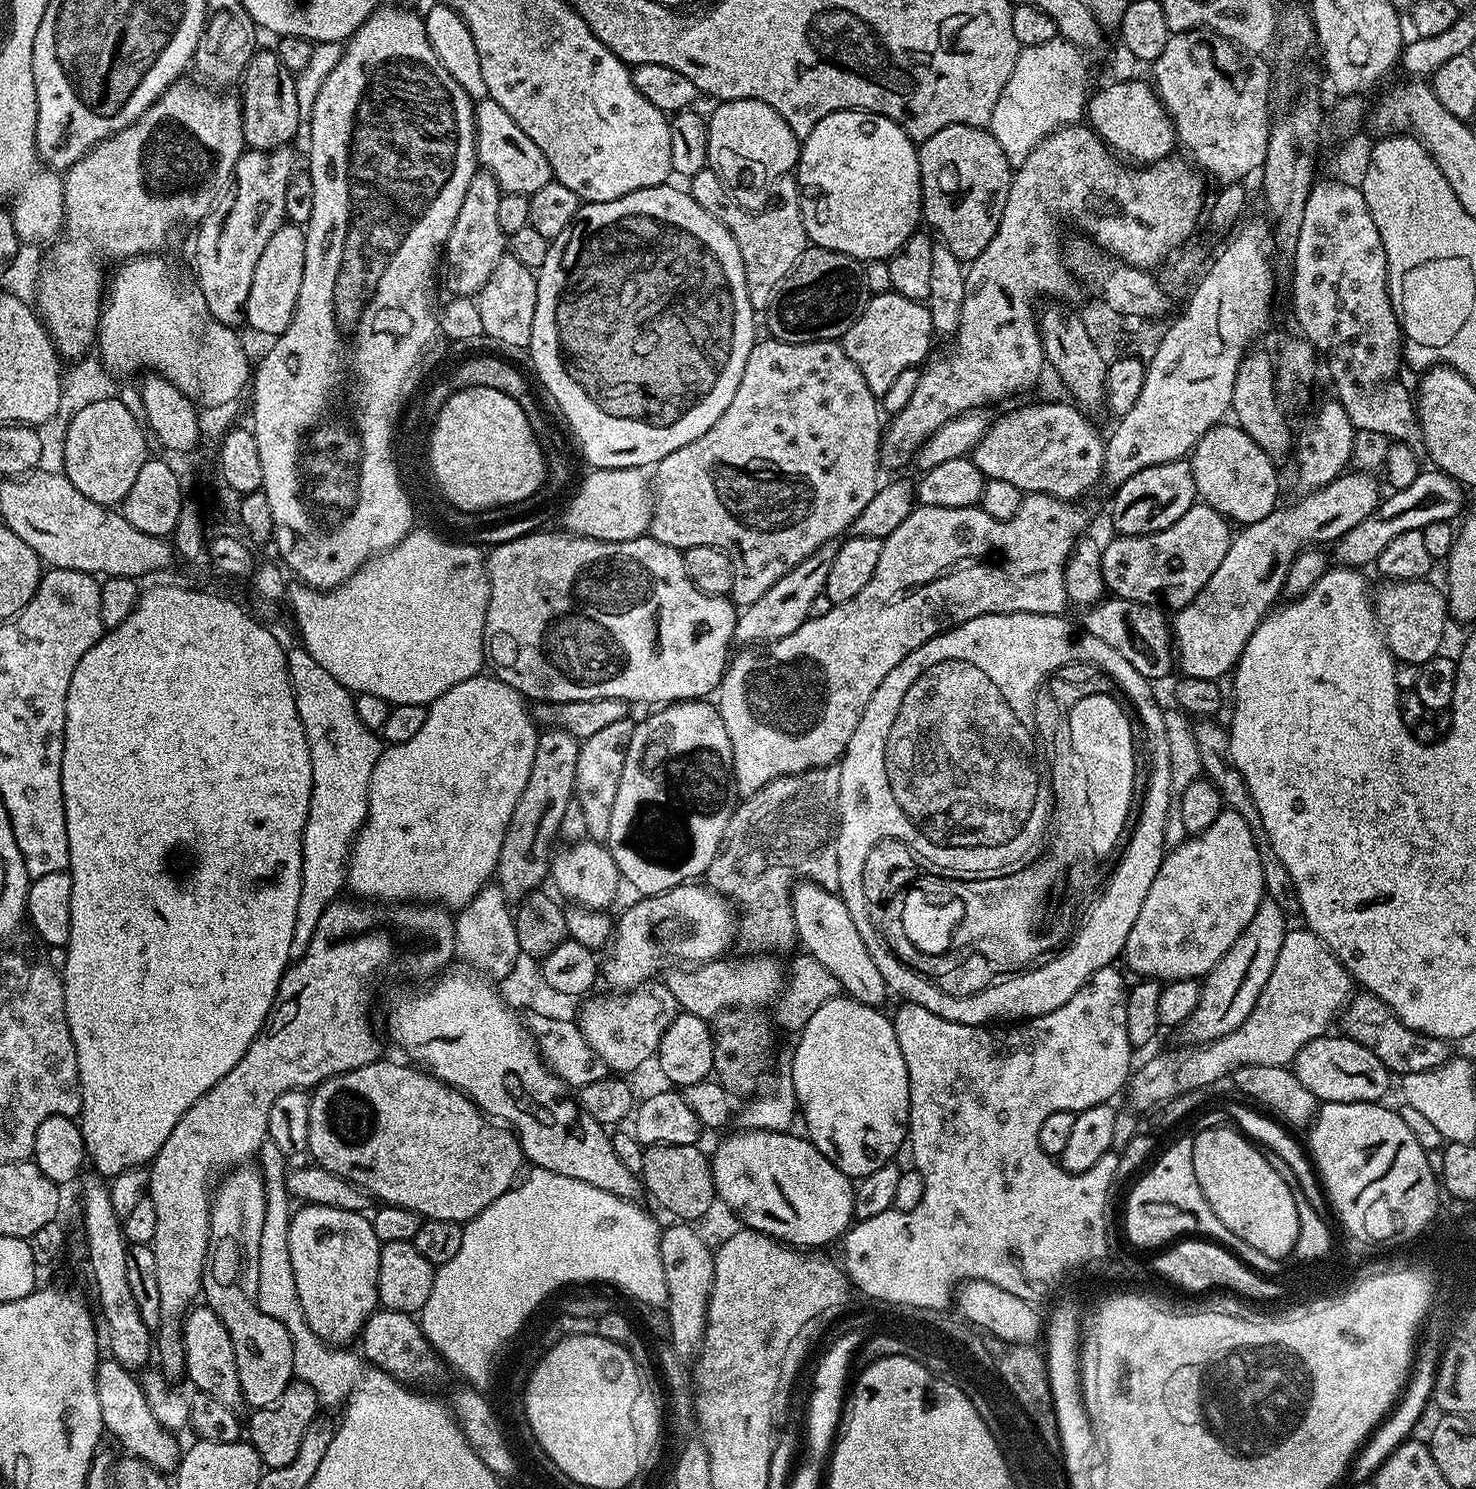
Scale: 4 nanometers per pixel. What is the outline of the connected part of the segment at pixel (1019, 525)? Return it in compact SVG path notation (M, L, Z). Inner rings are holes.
M1033 492L1025 495L1022 506L1018 510L1018 514L1009 520L999 520L998 518L990 518L990 514L986 514L978 506L975 508L951 508L950 506L926 506L920 504L913 507L912 513L904 519L902 526L898 526L898 530L894 530L888 536L884 537L882 546L882 554L878 558L878 567L874 570L874 578L870 578L870 582L866 582L866 586L859 594L854 594L854 598L850 598L850 602L842 602L841 604L834 604L830 610L830 614L824 615L823 618L814 618L808 620L802 626L798 626L798 630L794 630L794 634L786 634L786 638L778 638L773 644L765 644L763 646L748 646L740 653L731 657L730 663L724 670L724 677L720 680L718 689L718 707L720 710L720 717L722 722L726 722L726 734L730 734L730 746L732 747L732 765L734 766L734 778L736 779L736 790L741 797L747 798L752 796L758 790L762 790L772 780L778 779L780 776L793 776L799 772L805 772L811 768L824 768L828 764L836 764L840 757L843 756L846 746L850 742L850 737L854 734L854 729L858 726L858 722L862 719L862 710L866 710L866 702L870 702L870 698L874 698L874 690L878 690L878 686L882 686L882 678L886 678L886 674L890 674L890 670L894 670L894 666L898 666L898 662L902 662L902 658L906 658L914 650L918 650L918 646L922 646L930 638L939 636L942 632L947 632L949 628L956 628L960 624L970 622L970 618L978 618L986 614L1014 614L1015 612L1025 612L1026 614L1042 614L1043 616L1059 616L1065 610L1064 607L1069 607L1070 601L1066 594L1066 566L1068 559L1072 557L1073 550L1076 549L1076 541L1081 536L1085 535L1088 524L1088 516L1080 509L1079 503L1070 500L1059 500L1053 496L1048 496L1044 492Z

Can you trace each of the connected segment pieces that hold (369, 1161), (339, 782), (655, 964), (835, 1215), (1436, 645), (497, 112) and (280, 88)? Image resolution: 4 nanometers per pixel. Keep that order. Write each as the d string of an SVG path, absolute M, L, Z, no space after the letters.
M381 1058L370 1066L329 1076L315 1085L311 1093L307 1155L312 1155L317 1165L356 1184L370 1197L380 1199L381 1205L397 1204L417 1212L424 1220L449 1220L463 1225L517 1183L520 1164L525 1163L524 1151L515 1135L507 1127L493 1123L473 1100L419 1067L407 1067Z
M303 646L289 647L287 654L288 677L312 763L312 797L302 846L302 894L298 894L294 942L290 942L290 954L299 958L306 946L310 946L310 938L314 938L318 918L322 918L326 906L341 895L340 887L345 887L348 853L368 816L370 774L380 757L382 740L377 733L362 726L354 710L353 693L342 687L338 678L322 670Z
M685 882L677 886L677 888L672 888L669 892L663 892L657 896L645 896L643 898L637 899L637 904L632 904L624 913L621 914L620 920L615 921L614 931L612 934L612 939L610 941L610 947L607 949L608 957L603 957L602 960L602 980L609 984L609 989L612 990L627 990L630 988L637 988L639 984L649 983L653 978L659 977L661 973L665 971L669 966L695 966L698 964L704 964L707 960L718 960L725 955L724 952L728 947L731 946L732 940L737 939L738 936L738 912L735 907L730 903L728 897L721 896L719 892L712 891L711 888L705 886L700 882Z
M736 1130L711 1153L712 1177L719 1203L725 1204L745 1228L752 1228L800 1250L820 1250L831 1240L839 1241L854 1224L853 1181L826 1154L822 1154L803 1135L792 1136L791 1131Z
M1427 579L1392 580L1384 582L1380 589L1374 592L1374 611L1376 623L1384 633L1384 641L1392 651L1393 657L1402 664L1421 664L1434 658L1441 651L1440 643L1444 640L1444 627L1450 624L1448 615L1448 601L1445 593L1440 592L1432 584L1427 584Z
M487 98L481 100L481 104L479 101L474 108L476 114L476 158L479 167L488 171L496 179L501 193L513 192L527 197L533 196L554 178L550 170L550 162L546 162L546 154L542 154L542 150L538 150L538 146L534 146L534 141L531 138L526 138L526 134L522 134L522 126L518 126L514 122L514 118L510 118L510 114L506 114L506 110L502 110L502 106L498 106L498 102Z
M257 50L246 62L244 74L239 81L238 99L243 107L242 134L248 148L269 152L275 148L291 145L296 131L301 131L302 117L298 110L296 77L277 58L275 51Z

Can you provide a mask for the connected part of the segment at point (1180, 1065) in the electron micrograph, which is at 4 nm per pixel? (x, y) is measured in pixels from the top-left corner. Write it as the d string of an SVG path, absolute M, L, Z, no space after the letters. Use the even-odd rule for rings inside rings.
M1307 927L1290 930L1285 934L1282 950L1278 950L1278 962L1274 962L1274 970L1266 986L1262 986L1262 994L1258 994L1258 1002L1254 1010L1238 1026L1238 1030L1230 1030L1217 1040L1199 1046L1183 1046L1177 1052L1164 1052L1161 1056L1152 1056L1144 1065L1137 1067L1128 1077L1126 1085L1127 1103L1137 1113L1148 1114L1157 1106L1164 1105L1175 1096L1186 1094L1190 1090L1207 1089L1215 1080L1231 1077L1232 1073L1242 1066L1288 1066L1295 1060L1298 1050L1306 1046L1306 1042L1314 1042L1314 1038L1329 1035L1328 1028L1337 1023L1338 1017L1348 1001L1354 995L1354 981L1348 971L1338 962L1338 958Z

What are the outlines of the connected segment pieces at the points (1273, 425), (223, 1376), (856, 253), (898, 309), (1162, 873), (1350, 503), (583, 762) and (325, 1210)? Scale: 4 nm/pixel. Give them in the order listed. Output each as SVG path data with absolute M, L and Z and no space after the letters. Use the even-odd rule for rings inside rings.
M1249 351L1234 374L1234 394L1232 395L1231 415L1235 423L1272 459L1280 462L1284 455L1294 448L1294 434L1288 430L1288 420L1284 417L1285 409L1277 395L1274 383L1274 364L1264 352Z
M196 1306L185 1316L184 1353L186 1380L193 1384L191 1387L195 1391L210 1394L210 1398L215 1398L218 1402L222 1402L222 1406L233 1410L239 1409L244 1404L242 1386L238 1382L238 1362L234 1362L234 1346L230 1342L226 1326L222 1326L214 1310L206 1306L200 1308Z
M859 110L822 118L800 145L795 176L804 229L817 248L841 252L861 262L888 260L921 227L920 154L902 126L890 118Z
M890 291L881 296L872 296L862 310L858 322L846 330L842 343L850 362L862 370L866 386L878 398L884 397L886 390L898 379L902 370L910 370L923 365L929 359L934 333L930 322L927 303L911 300L902 294Z
M1223 810L1214 822L1196 835L1189 835L1178 847L1165 855L1150 890L1146 902L1138 910L1138 919L1126 938L1122 953L1123 963L1128 963L1129 973L1149 980L1167 982L1169 980L1194 980L1208 975L1208 971L1238 942L1238 938L1250 926L1254 910L1266 899L1262 862L1258 858L1258 846L1242 815L1231 810Z
M1345 471L1326 486L1309 491L1297 504L1277 506L1262 522L1243 525L1233 535L1226 558L1210 574L1210 582L1171 617L1174 656L1183 675L1219 681L1235 669L1250 634L1281 599L1290 562L1304 548L1341 540L1380 504L1381 481L1375 478L1366 472Z
M629 718L613 722L598 734L590 734L580 745L576 763L576 790L574 798L582 806L582 815L586 818L588 839L597 842L607 841L610 834L610 818L614 811L614 798L618 794L618 778L626 762L626 750L634 734L637 721Z
M305 1203L303 1206L297 1207L292 1213L292 1221L288 1223L288 1245L290 1246L290 1262L292 1263L292 1269L294 1270L294 1282L298 1286L298 1302L302 1302L302 1314L306 1318L306 1322L310 1326L310 1330L312 1331L312 1333L315 1334L315 1336L317 1336L318 1338L322 1338L326 1344L330 1344L333 1346L351 1345L351 1340L355 1341L357 1337L359 1337L360 1332L362 1331L362 1329L364 1329L364 1323L368 1321L369 1316L371 1316L373 1312L377 1311L378 1301L380 1298L380 1295L378 1294L378 1262L380 1261L381 1243L380 1239L378 1239L378 1237L376 1237L376 1235L374 1234L371 1219L369 1219L369 1217L363 1212L351 1212L350 1210L335 1209L334 1206Z

